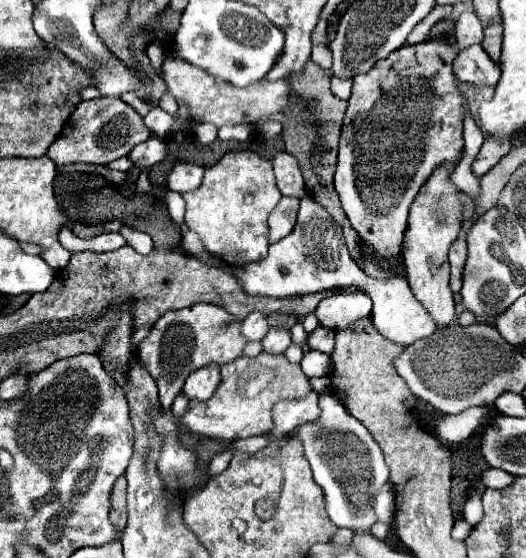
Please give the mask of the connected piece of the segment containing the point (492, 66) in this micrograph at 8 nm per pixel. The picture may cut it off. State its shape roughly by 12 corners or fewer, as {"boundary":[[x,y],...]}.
{"boundary":[[481,46],[459,50],[453,72],[475,86],[495,86],[499,66]]}

